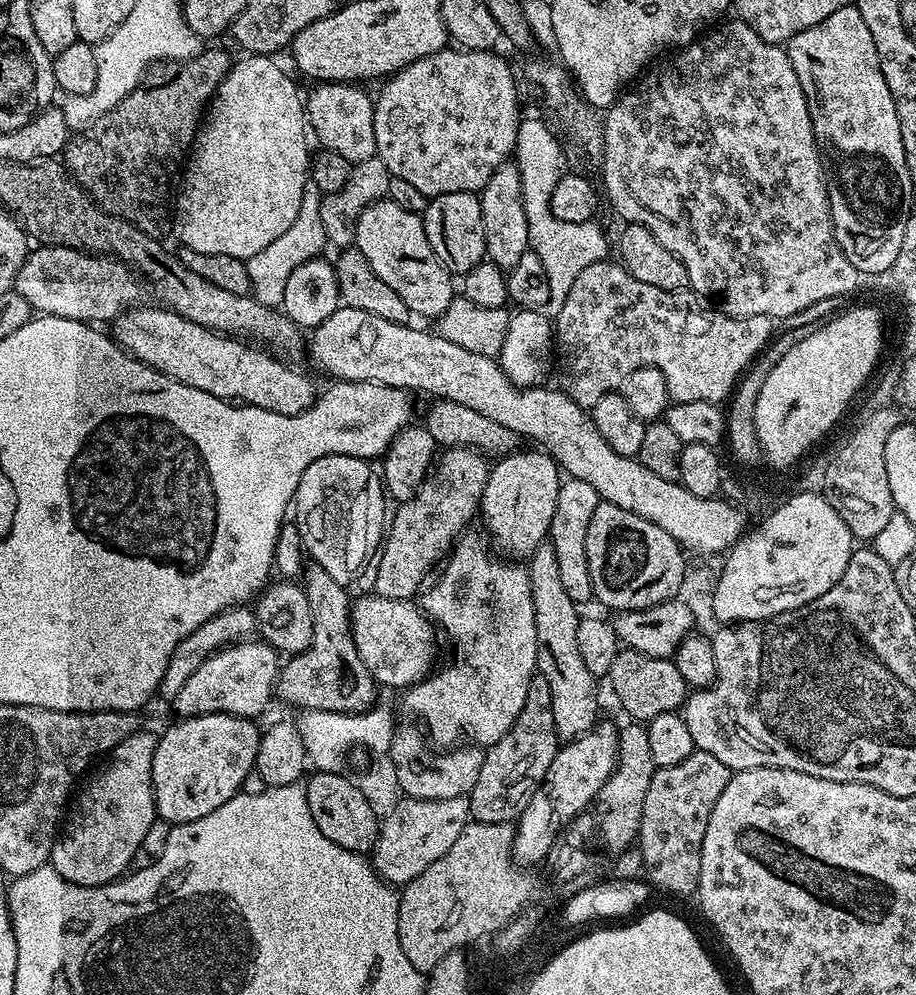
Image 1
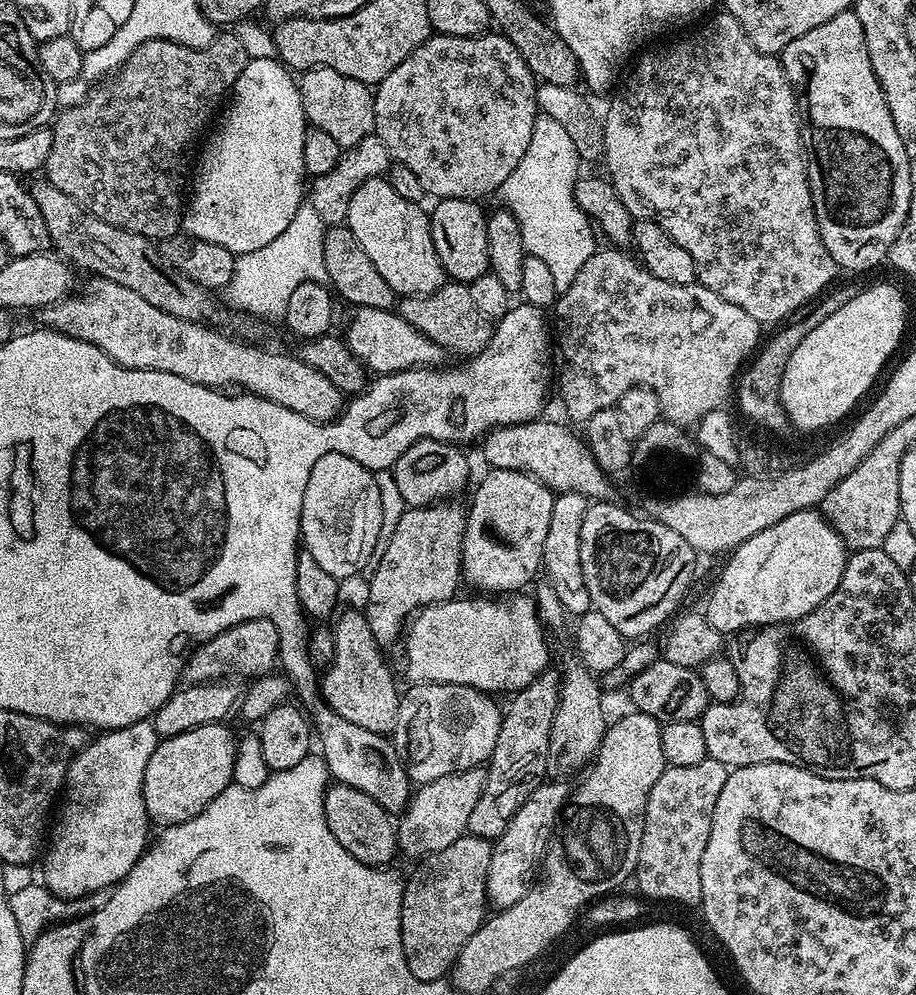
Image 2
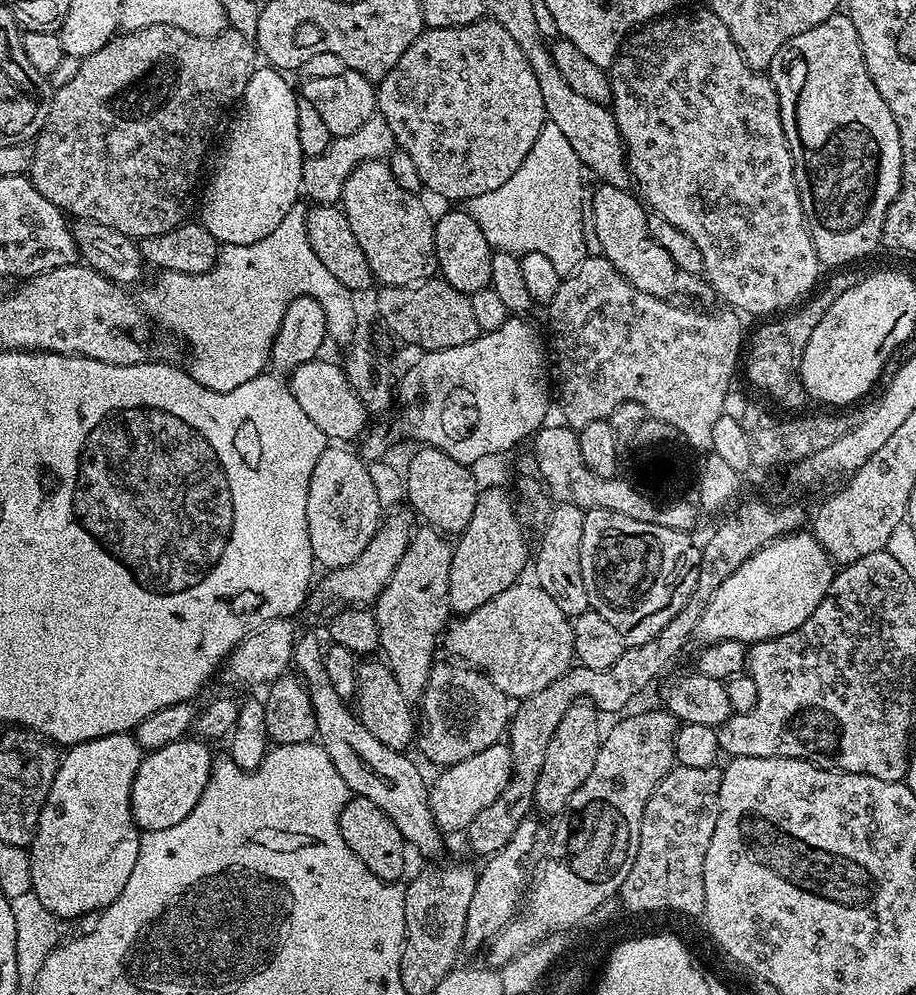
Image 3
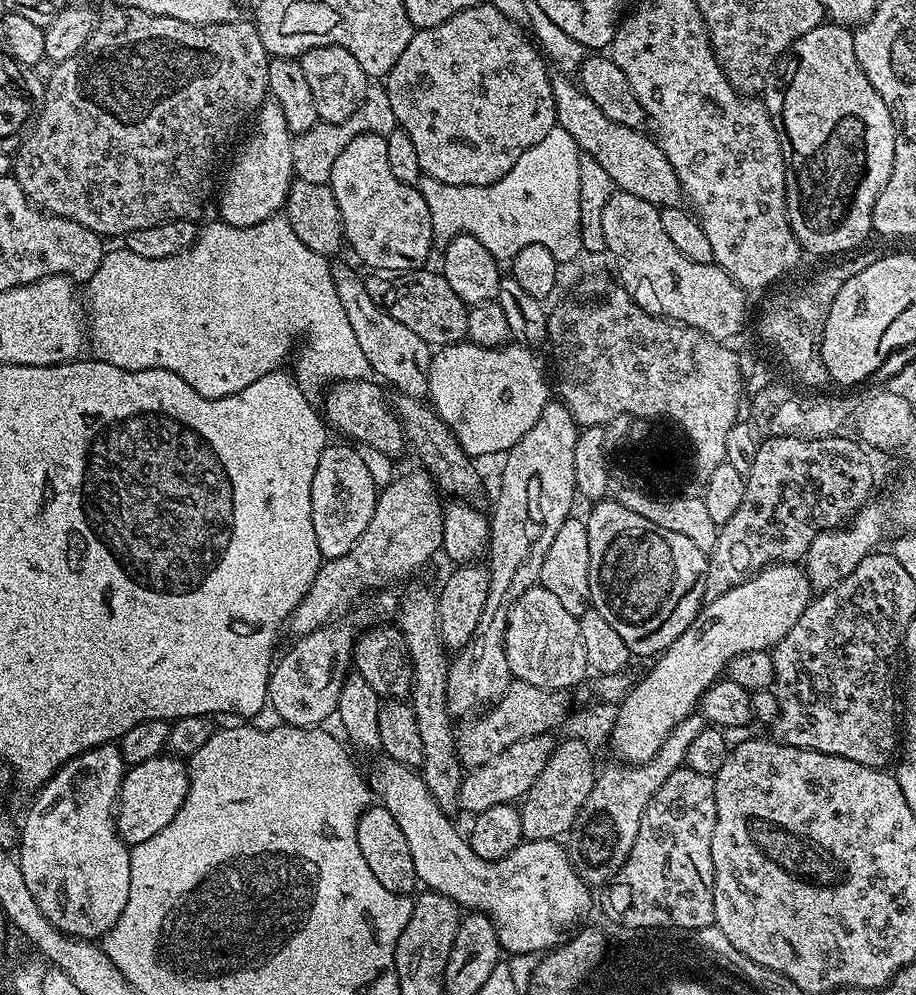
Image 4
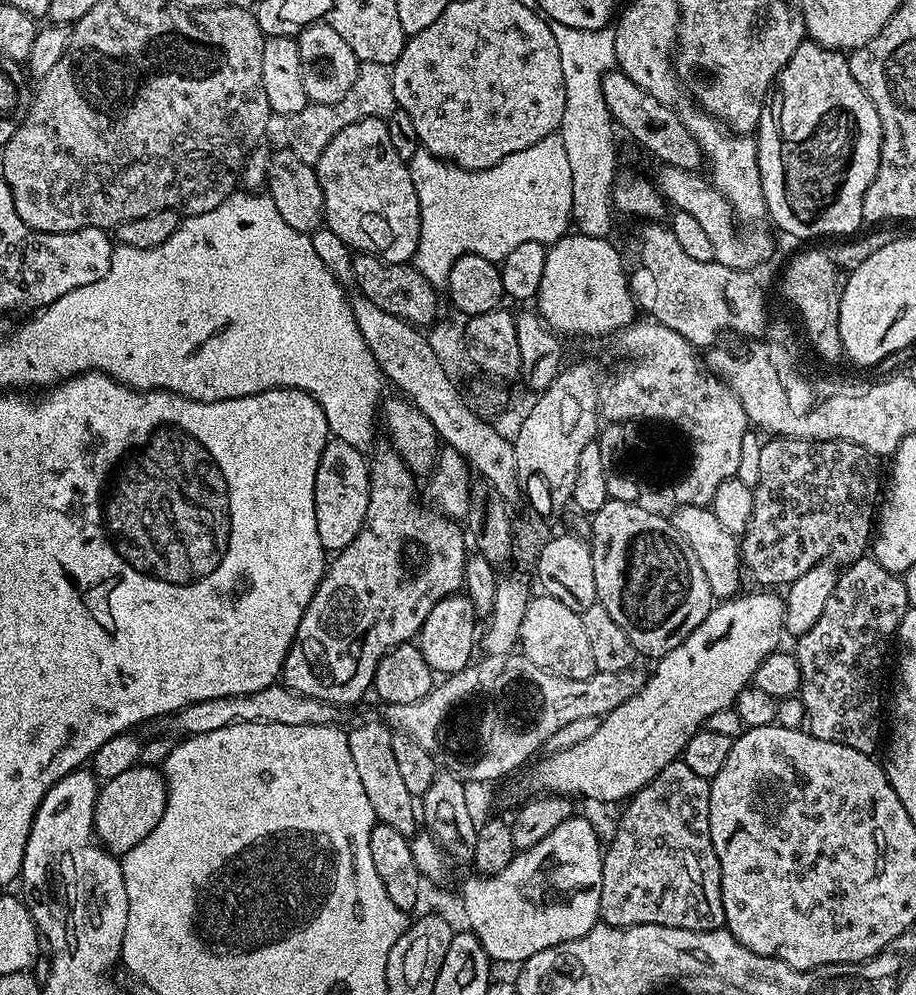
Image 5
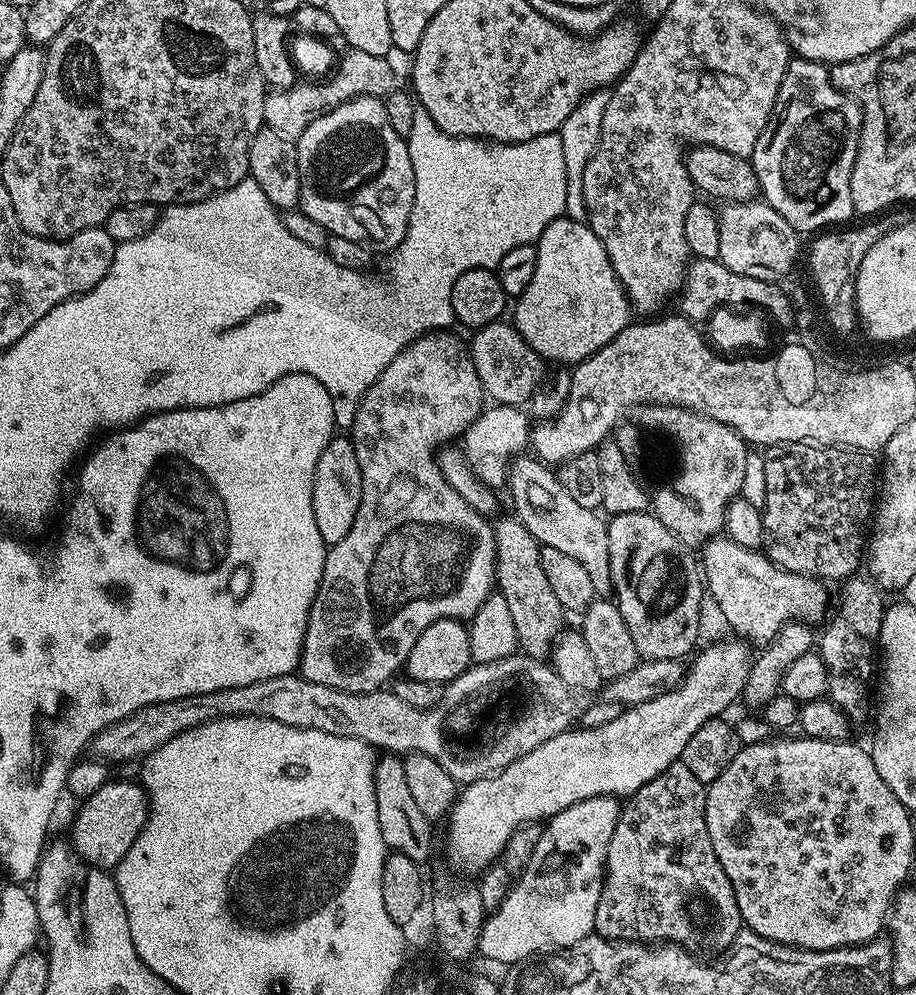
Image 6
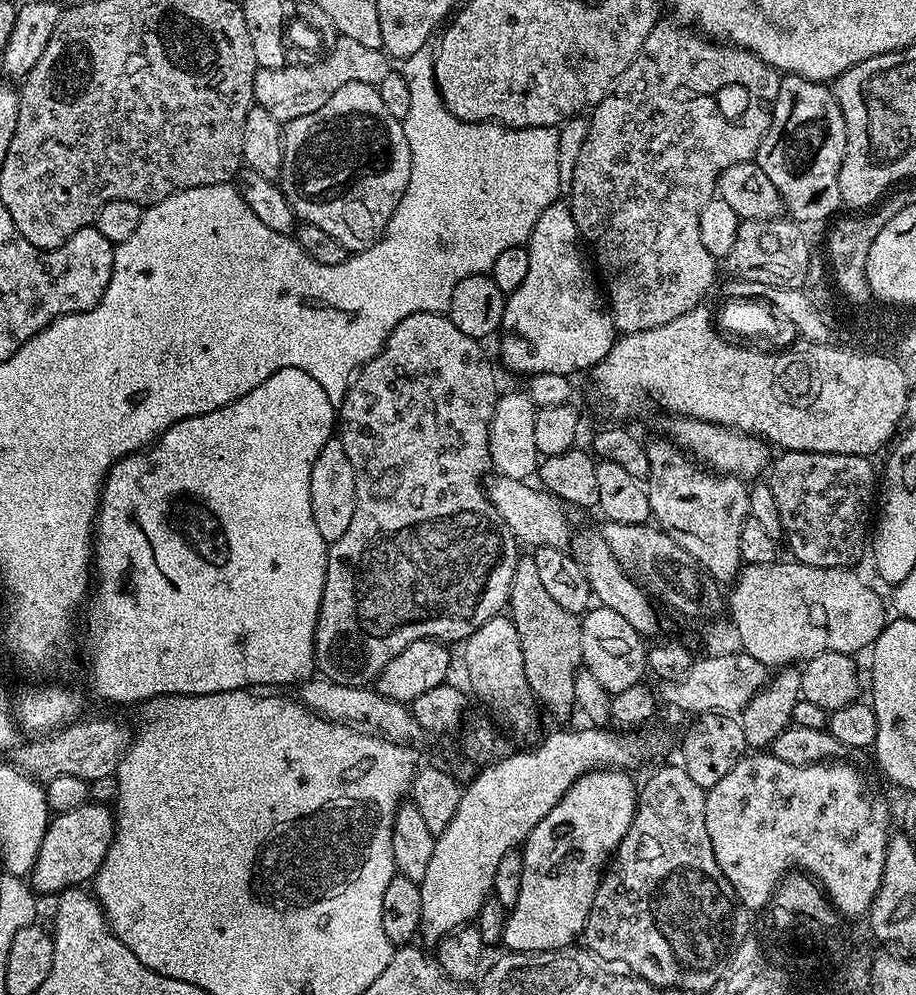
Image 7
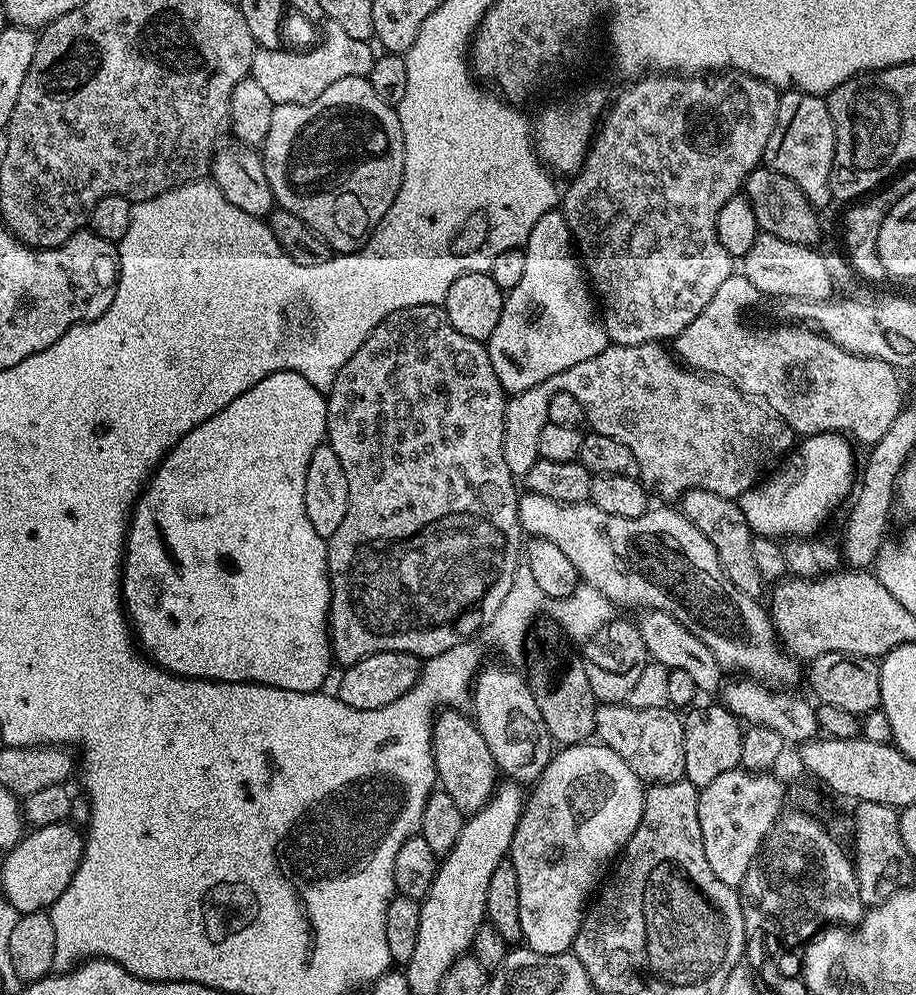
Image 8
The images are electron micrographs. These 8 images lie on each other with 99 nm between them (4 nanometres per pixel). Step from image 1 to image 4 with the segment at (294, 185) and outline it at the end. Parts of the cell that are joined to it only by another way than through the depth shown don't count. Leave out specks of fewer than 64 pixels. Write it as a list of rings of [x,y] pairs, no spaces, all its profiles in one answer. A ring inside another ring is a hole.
[[[265,99],[260,111],[255,113],[254,124],[255,120],[256,129],[249,134],[248,141],[244,145],[242,145],[243,143],[239,145],[240,153],[237,154],[236,161],[233,162],[232,169],[228,172],[228,177],[225,180],[223,177],[222,187],[218,192],[218,200],[220,196],[219,219],[223,220],[225,224],[239,228],[254,226],[266,218],[277,215],[284,207],[284,199],[287,198],[294,179],[292,170],[293,137],[286,126],[286,118],[282,118],[282,106],[278,106],[278,102],[274,99]]]

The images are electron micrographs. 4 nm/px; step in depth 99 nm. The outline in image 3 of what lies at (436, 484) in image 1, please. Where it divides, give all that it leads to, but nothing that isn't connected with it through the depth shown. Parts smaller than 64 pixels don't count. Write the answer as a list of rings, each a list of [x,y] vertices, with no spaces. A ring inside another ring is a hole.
[[[431,526],[420,527],[413,531],[406,554],[402,554],[402,562],[394,566],[390,582],[386,582],[374,605],[379,651],[384,652],[383,663],[394,674],[402,698],[413,706],[419,705],[424,696],[430,670],[437,659],[436,644],[438,648],[450,620],[448,590],[453,549],[445,533],[437,532]]]

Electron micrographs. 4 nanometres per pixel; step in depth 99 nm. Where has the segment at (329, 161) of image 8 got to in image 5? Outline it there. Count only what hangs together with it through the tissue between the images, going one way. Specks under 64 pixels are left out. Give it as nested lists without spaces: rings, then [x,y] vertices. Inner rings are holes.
[[[366,118],[365,120],[354,122],[350,126],[346,126],[342,130],[338,130],[338,134],[334,134],[334,138],[330,138],[326,150],[322,150],[322,154],[316,159],[314,167],[318,186],[322,188],[322,198],[324,199],[324,224],[330,230],[334,230],[334,234],[338,234],[338,238],[342,238],[342,242],[346,242],[348,247],[357,253],[376,256],[378,259],[385,260],[391,264],[406,264],[415,257],[416,247],[420,241],[418,194],[414,190],[414,182],[410,178],[410,170],[406,161],[398,158],[398,150],[394,150],[394,146],[390,142],[390,130],[383,119]]]

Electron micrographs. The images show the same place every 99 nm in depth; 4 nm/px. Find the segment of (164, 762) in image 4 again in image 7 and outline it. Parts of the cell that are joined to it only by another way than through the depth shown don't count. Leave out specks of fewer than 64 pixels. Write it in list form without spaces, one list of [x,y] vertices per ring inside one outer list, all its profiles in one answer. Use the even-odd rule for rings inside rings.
[[[89,802],[78,810],[55,813],[48,821],[48,829],[42,838],[40,853],[30,873],[30,884],[37,893],[59,894],[67,888],[84,886],[95,881],[96,872],[102,866],[116,833],[116,818],[111,807]]]

